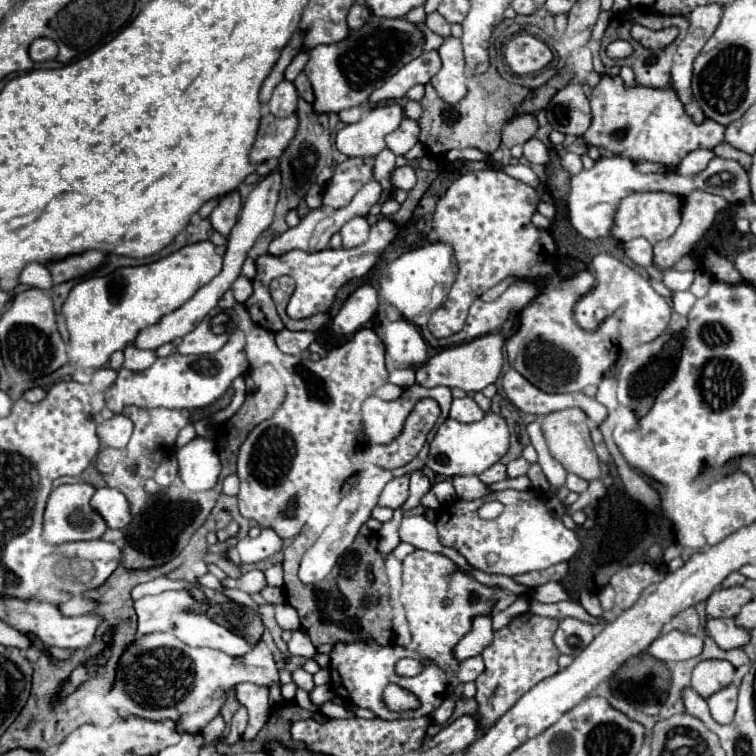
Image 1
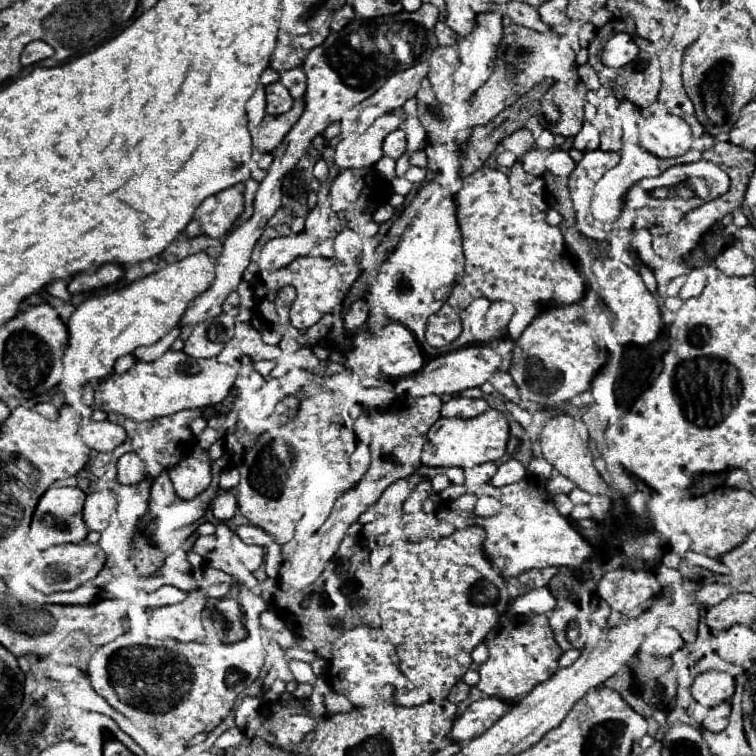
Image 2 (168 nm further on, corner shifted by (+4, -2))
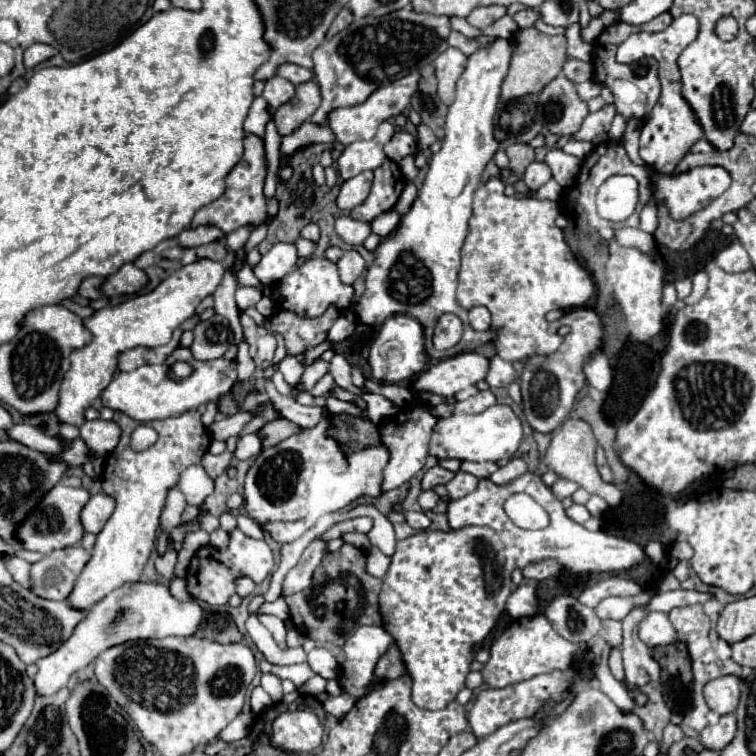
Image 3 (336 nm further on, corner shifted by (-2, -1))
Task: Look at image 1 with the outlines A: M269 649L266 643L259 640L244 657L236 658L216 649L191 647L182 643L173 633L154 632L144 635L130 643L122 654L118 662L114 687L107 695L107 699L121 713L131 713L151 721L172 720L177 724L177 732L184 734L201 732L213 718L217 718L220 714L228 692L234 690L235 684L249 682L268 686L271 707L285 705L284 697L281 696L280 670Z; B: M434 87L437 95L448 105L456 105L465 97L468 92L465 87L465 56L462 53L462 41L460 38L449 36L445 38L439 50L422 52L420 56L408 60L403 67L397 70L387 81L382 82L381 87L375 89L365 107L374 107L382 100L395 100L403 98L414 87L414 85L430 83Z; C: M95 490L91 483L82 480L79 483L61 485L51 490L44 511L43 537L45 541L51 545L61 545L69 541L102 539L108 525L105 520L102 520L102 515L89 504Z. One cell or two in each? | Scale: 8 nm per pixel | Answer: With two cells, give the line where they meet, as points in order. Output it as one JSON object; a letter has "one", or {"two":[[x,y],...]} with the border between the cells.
{"A":"one","B":{"two":[[438,50],[441,65],[430,79],[431,81]]},"C":"one"}

